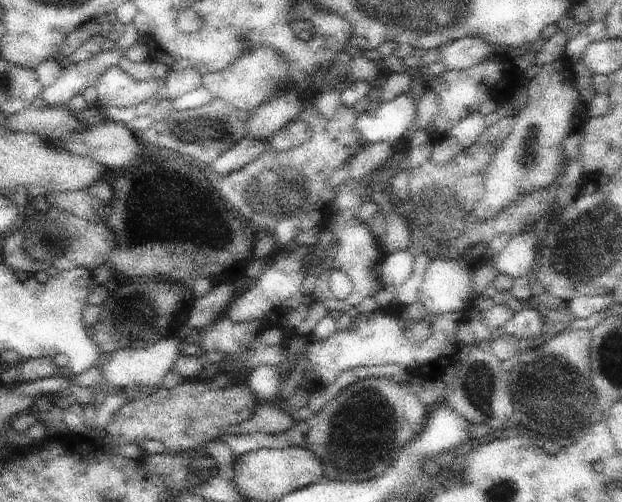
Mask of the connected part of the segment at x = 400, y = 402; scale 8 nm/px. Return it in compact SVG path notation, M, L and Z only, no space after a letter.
M365 378L359 380L329 400L321 412L309 420L297 420L289 432L279 436L271 434L223 434L215 440L227 444L235 452L235 462L257 448L285 450L285 448L307 448L323 464L325 480L369 480L381 476L391 462L397 460L399 452L423 432L429 418L429 408L423 406L415 394L409 392L409 384L399 384L389 378Z

